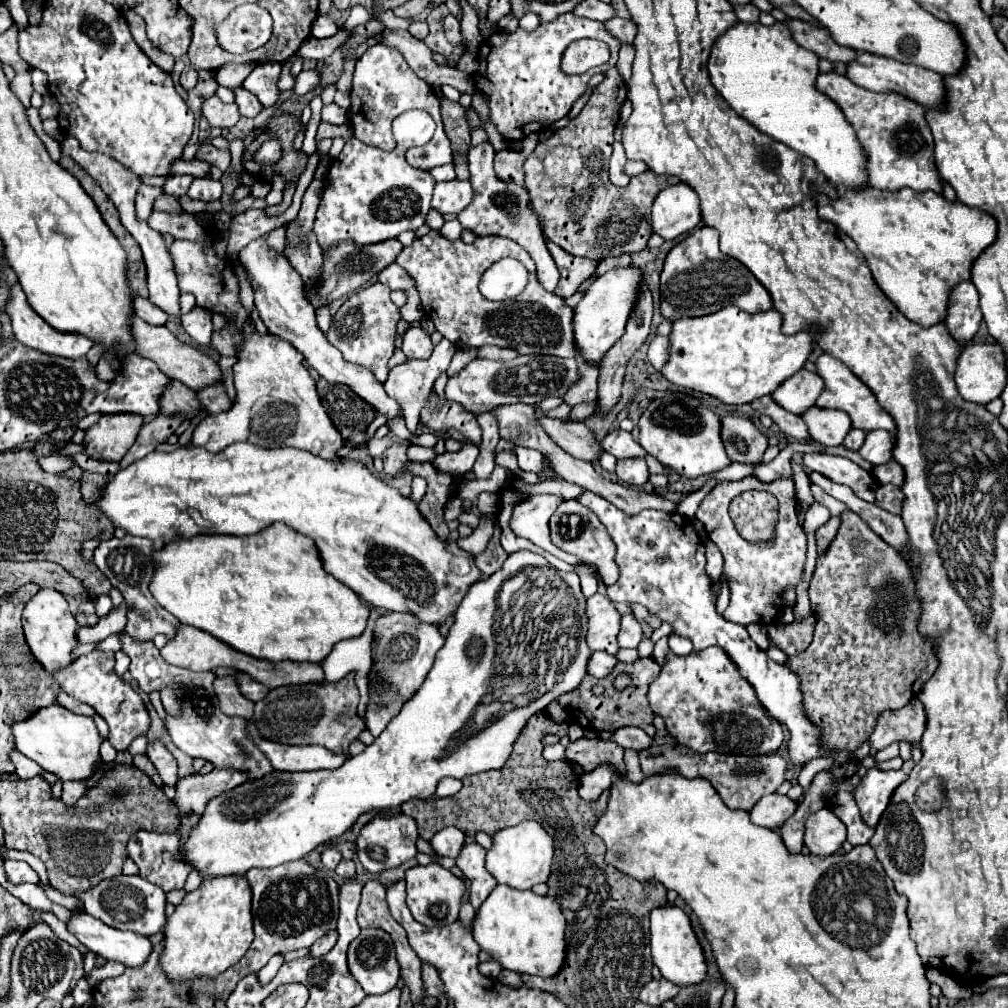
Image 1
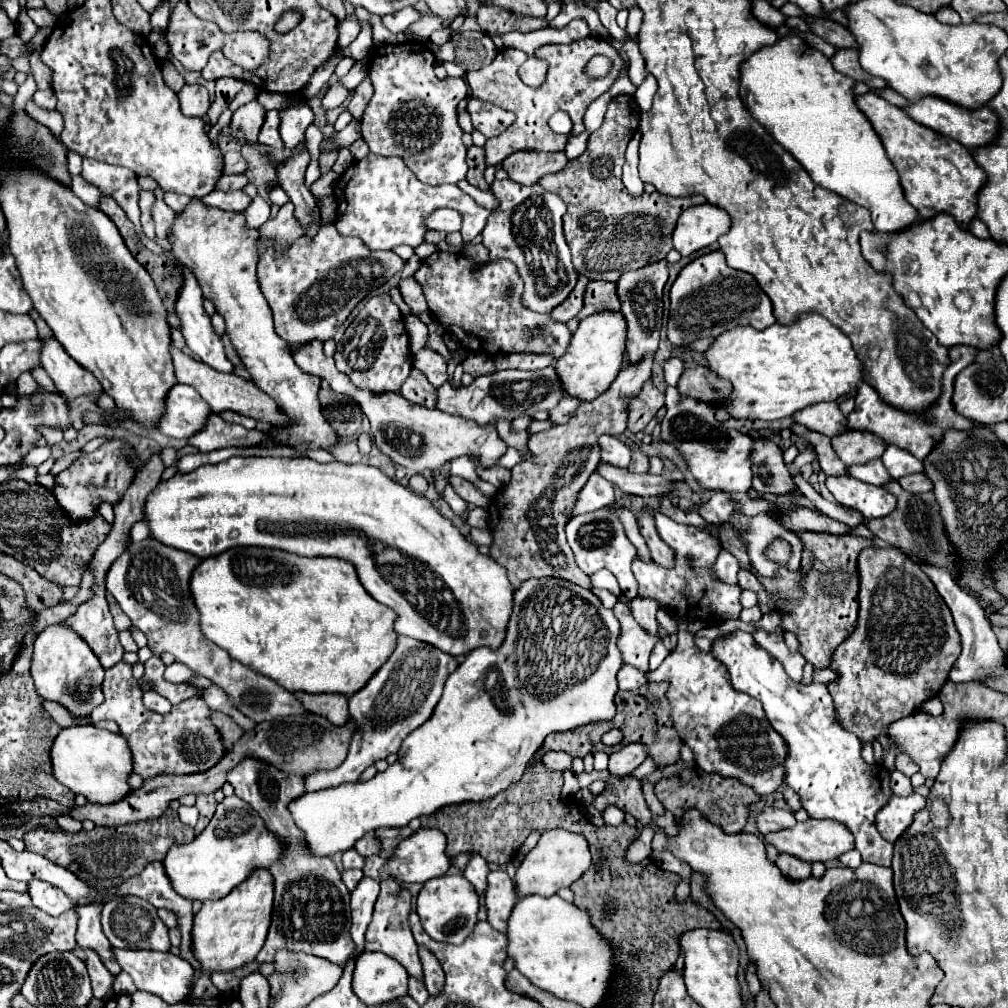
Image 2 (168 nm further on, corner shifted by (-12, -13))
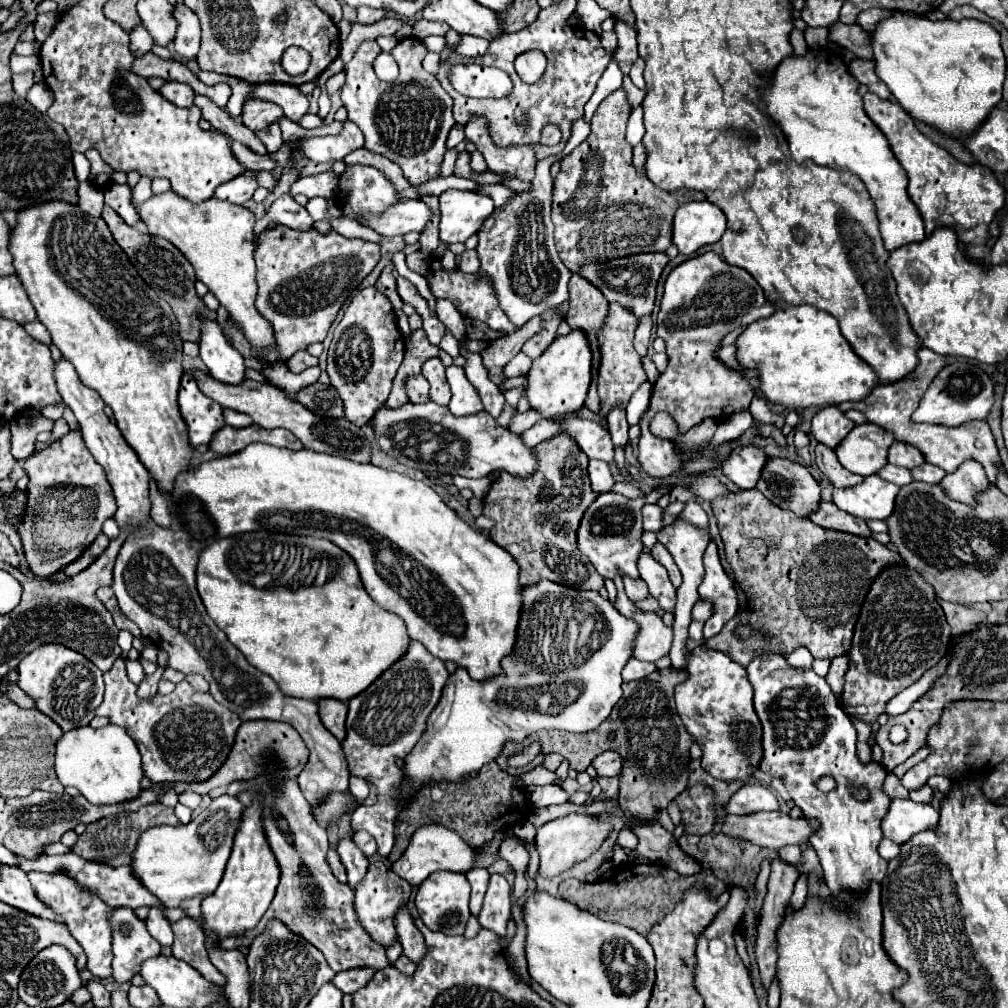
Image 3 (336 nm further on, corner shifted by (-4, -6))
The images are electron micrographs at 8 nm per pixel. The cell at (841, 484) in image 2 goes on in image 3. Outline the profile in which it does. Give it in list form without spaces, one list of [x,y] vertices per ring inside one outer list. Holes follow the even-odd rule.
[[[865,476],[861,484],[851,488],[835,488],[833,504],[857,518],[885,520],[893,508],[899,486],[879,480],[877,476]]]

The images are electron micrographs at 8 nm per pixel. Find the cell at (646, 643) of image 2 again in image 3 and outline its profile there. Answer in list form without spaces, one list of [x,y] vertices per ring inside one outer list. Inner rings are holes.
[[[623,580],[615,582],[617,584],[617,600],[613,606],[627,618],[635,620],[639,626],[639,632],[633,640],[633,658],[643,660],[643,662],[655,662],[657,658],[669,654],[671,642],[673,642],[673,632],[667,628],[661,620],[659,614],[655,612],[641,612],[631,604],[623,592]]]

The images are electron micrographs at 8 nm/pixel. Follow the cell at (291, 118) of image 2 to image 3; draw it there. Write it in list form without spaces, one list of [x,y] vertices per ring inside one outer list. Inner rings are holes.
[[[345,120],[341,122],[343,130],[337,136],[331,138],[299,138],[299,140],[287,140],[285,146],[291,148],[291,152],[299,152],[307,156],[313,162],[333,162],[345,158],[349,152],[363,146],[363,134],[357,128],[355,122]]]

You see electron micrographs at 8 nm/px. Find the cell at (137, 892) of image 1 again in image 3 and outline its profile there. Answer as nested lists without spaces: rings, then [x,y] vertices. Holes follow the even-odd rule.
[[[113,908],[109,914],[109,924],[113,928],[113,976],[117,982],[129,982],[131,976],[139,972],[139,964],[143,960],[161,954],[161,944],[149,934],[145,920],[137,918],[133,908]]]

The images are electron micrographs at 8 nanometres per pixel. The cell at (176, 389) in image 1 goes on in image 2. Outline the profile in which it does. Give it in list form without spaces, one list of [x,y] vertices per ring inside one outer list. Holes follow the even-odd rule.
[[[213,413],[207,427],[201,433],[193,435],[189,439],[189,445],[193,445],[199,451],[207,453],[207,451],[225,449],[225,447],[231,447],[231,445],[247,445],[247,447],[263,445],[269,439],[271,437],[265,431],[259,431],[259,429],[247,431],[245,427],[231,425],[231,423],[223,421],[219,415]]]

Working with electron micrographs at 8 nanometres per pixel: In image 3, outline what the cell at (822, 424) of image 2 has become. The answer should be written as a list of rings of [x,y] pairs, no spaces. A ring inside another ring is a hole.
[[[825,406],[819,412],[815,412],[813,420],[811,420],[811,432],[813,436],[827,444],[829,448],[835,448],[845,436],[847,432],[853,428],[855,424],[845,418],[845,414],[837,408],[837,406]]]

